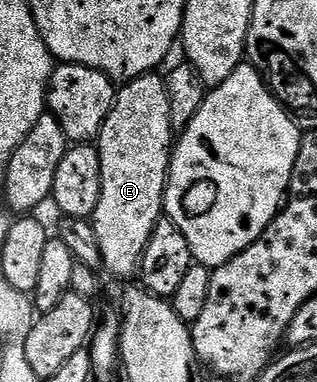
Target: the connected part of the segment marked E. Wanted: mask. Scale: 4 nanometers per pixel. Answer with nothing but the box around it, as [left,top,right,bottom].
[92,73,174,279]

